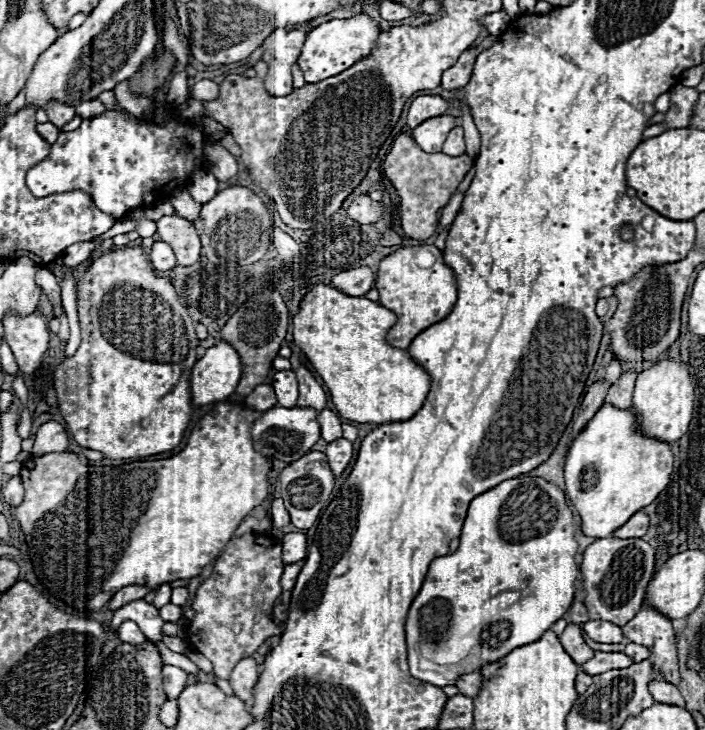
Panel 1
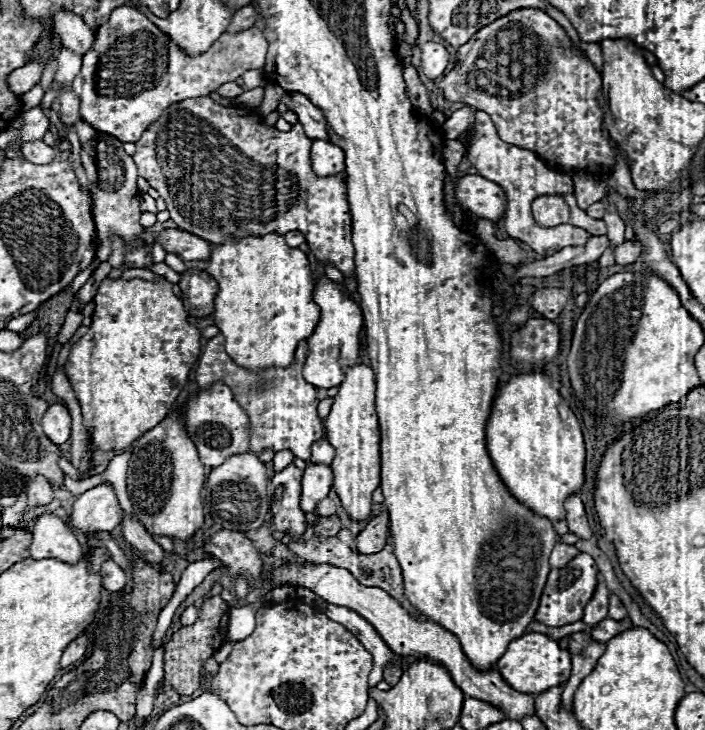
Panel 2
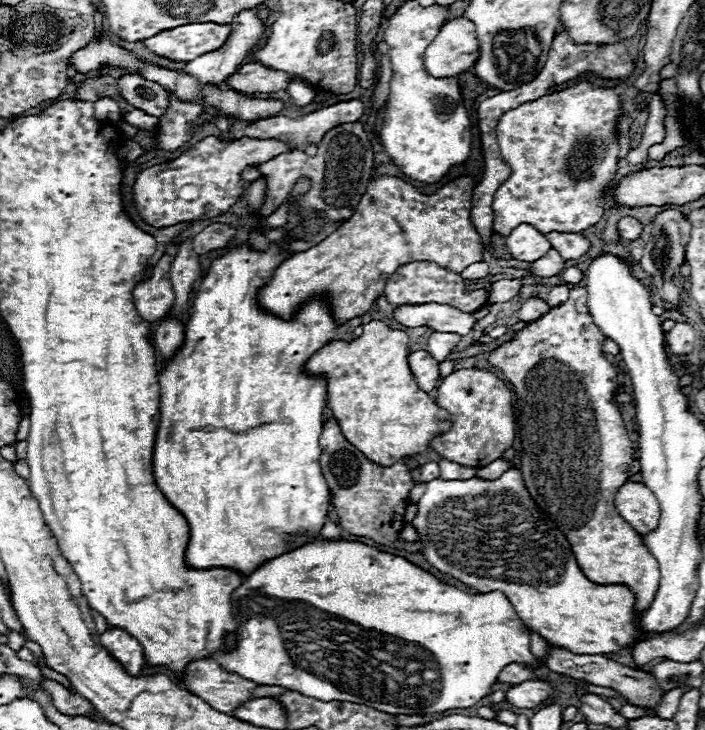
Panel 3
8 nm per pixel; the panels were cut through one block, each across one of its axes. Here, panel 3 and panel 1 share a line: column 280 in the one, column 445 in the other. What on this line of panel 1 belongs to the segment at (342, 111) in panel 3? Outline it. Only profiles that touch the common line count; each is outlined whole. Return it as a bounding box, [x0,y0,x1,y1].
[412,116,454,154]

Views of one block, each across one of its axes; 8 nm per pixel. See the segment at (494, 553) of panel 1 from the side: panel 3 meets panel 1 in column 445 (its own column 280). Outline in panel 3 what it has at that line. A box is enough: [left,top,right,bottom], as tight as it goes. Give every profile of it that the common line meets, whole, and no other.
[214,538,542,714]

